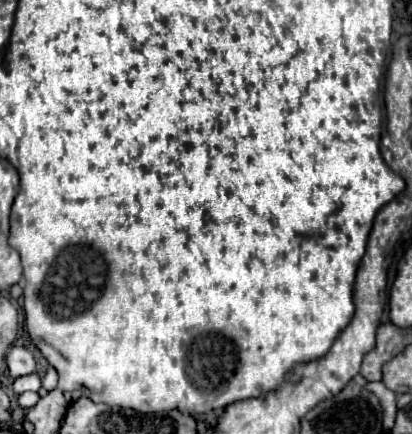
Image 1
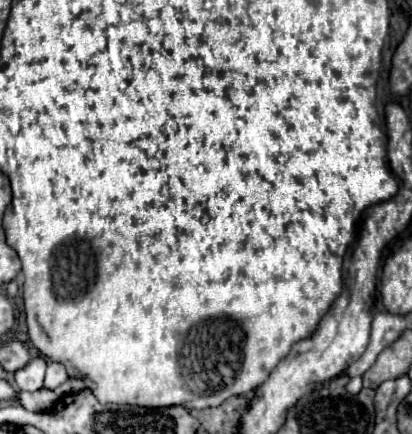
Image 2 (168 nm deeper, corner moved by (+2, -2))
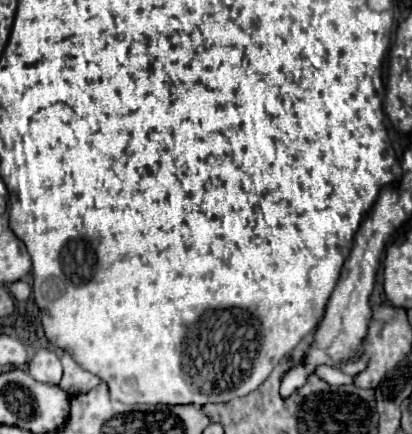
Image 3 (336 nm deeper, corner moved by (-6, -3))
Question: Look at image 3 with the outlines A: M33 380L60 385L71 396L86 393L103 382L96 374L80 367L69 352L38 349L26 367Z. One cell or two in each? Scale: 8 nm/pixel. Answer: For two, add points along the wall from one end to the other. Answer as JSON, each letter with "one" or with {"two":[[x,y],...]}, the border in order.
{"A":{"two":[[60,352],[62,376],[59,384]]}}

